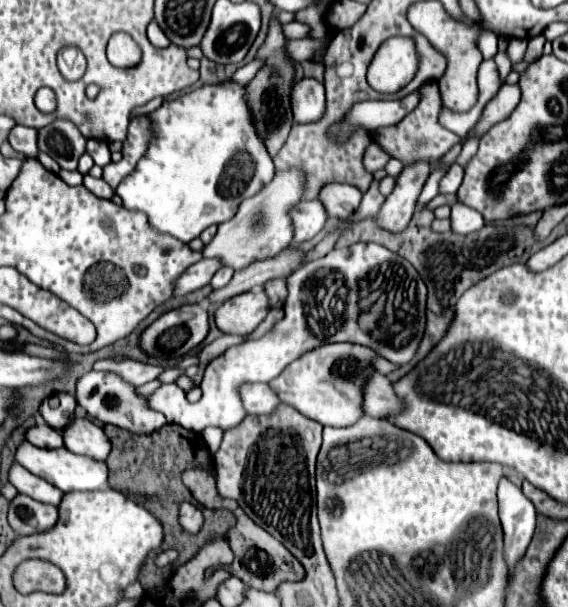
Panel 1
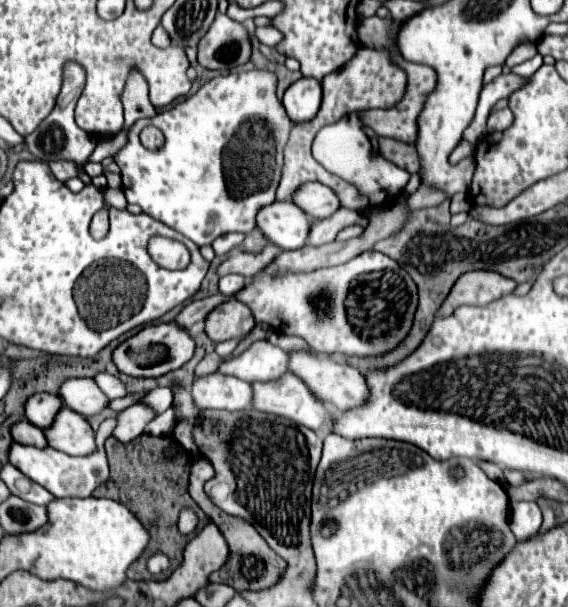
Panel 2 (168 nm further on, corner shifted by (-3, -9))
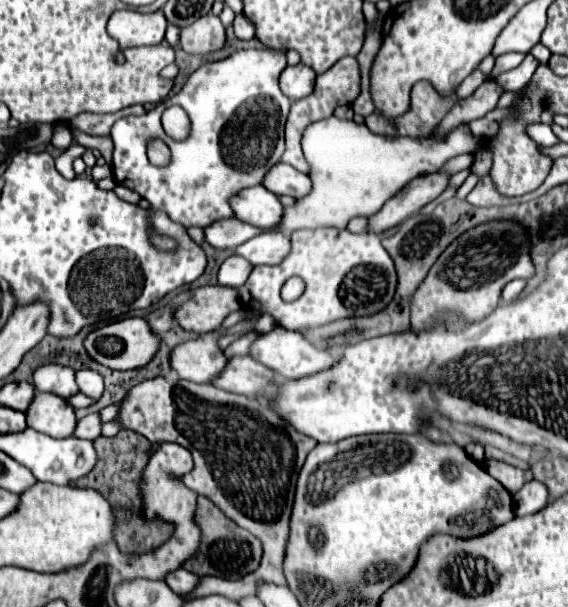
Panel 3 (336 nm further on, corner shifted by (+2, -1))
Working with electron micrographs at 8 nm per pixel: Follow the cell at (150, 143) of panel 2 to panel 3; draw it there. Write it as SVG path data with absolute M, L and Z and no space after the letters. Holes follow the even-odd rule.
M154 138L148 142L148 159L156 166L166 166L170 162L170 150L162 140Z

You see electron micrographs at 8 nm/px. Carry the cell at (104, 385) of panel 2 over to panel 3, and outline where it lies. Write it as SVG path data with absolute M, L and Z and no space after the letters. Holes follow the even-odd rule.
M78 370L76 372L76 382L82 394L100 398L104 392L104 378L96 370Z

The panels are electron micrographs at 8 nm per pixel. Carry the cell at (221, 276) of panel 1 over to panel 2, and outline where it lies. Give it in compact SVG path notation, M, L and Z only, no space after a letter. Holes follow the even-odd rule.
M229 274L229 276L223 276L219 280L219 290L225 296L235 296L241 288L245 288L245 282L247 282L247 278L243 278L239 274Z

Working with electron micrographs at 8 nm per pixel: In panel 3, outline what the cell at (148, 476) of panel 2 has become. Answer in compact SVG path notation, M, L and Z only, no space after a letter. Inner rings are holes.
M122 430L114 438L104 438L104 436L96 438L94 448L98 452L98 464L88 476L76 480L74 486L98 490L114 506L114 512L120 516L116 544L122 552L146 554L160 548L172 536L174 524L164 522L160 518L154 518L154 520L144 518L144 510L142 510L144 500L140 492L140 482L142 482L142 472L146 468L146 462L150 458L150 440L146 440L142 434L136 434L132 430Z

